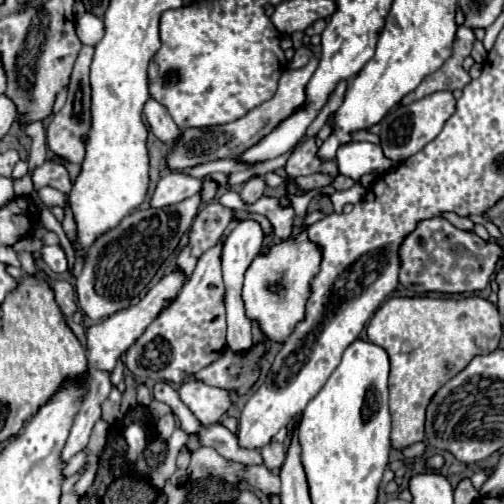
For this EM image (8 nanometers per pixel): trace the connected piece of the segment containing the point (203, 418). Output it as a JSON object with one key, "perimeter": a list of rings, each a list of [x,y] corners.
{"perimeter":[[[195,378],[179,386],[179,398],[195,414],[203,428],[217,424],[233,404],[231,392],[225,388],[211,388],[209,384],[203,384]]]}

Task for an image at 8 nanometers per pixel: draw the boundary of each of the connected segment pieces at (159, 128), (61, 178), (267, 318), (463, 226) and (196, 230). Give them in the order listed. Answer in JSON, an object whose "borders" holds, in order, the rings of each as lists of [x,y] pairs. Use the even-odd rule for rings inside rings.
{"borders":[[[[149,98],[147,104],[145,104],[145,108],[143,108],[143,114],[145,114],[145,118],[147,118],[153,134],[155,134],[163,144],[175,146],[175,144],[179,142],[179,136],[181,136],[183,132],[181,132],[181,128],[171,120],[171,116],[167,114],[167,110],[165,110],[159,102],[155,102],[153,98]]],[[[47,160],[41,168],[37,168],[33,172],[33,184],[35,184],[35,190],[41,188],[41,186],[51,186],[51,188],[57,188],[57,190],[61,190],[65,194],[71,190],[69,172],[57,160]]],[[[295,216],[291,236],[279,244],[273,244],[269,250],[259,252],[259,256],[255,256],[245,272],[241,294],[245,316],[251,322],[259,324],[259,330],[267,340],[273,340],[277,344],[285,344],[291,332],[295,332],[297,324],[303,322],[307,296],[311,296],[311,280],[315,278],[315,272],[319,272],[319,264],[323,260],[323,252],[319,252],[317,244],[311,244],[307,228],[309,226],[303,228],[303,220]]],[[[443,214],[451,224],[455,224],[455,228],[459,228],[459,230],[465,230],[465,232],[475,232],[473,230],[473,222],[469,220],[469,218],[461,218],[461,216],[457,216],[457,214]]],[[[215,200],[201,208],[189,230],[189,244],[181,250],[177,258],[177,266],[183,268],[187,276],[191,276],[199,256],[219,242],[223,230],[229,226],[231,220],[233,220],[231,210]]]]}

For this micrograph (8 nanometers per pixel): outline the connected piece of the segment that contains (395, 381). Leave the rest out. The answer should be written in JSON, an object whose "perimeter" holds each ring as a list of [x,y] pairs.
{"perimeter":[[[481,296],[389,298],[371,318],[367,336],[373,344],[385,348],[391,360],[391,444],[403,450],[425,438],[425,410],[431,396],[435,396],[435,392],[475,356],[493,352],[499,346],[503,328],[497,306]]]}

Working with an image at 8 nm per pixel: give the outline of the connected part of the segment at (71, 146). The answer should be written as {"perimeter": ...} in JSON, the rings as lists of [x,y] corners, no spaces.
{"perimeter":[[[83,46],[73,72],[71,72],[71,80],[69,80],[69,90],[67,90],[67,102],[63,106],[61,112],[57,112],[51,120],[51,124],[47,126],[47,146],[61,158],[65,158],[67,162],[73,164],[81,164],[83,156],[85,156],[85,144],[83,144],[83,136],[89,132],[89,124],[91,124],[91,114],[89,114],[89,106],[91,106],[91,90],[89,90],[89,66],[93,60],[93,48],[91,46]]]}

